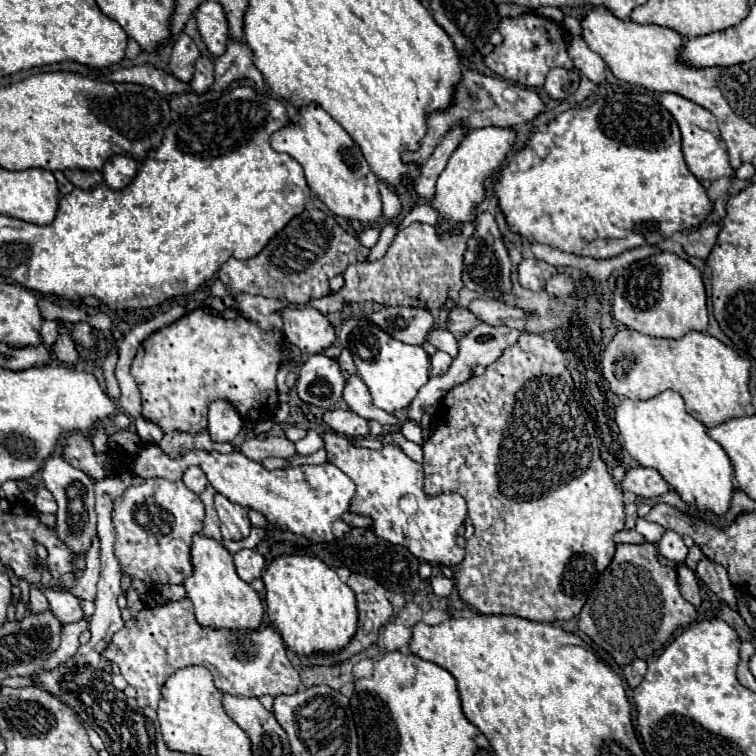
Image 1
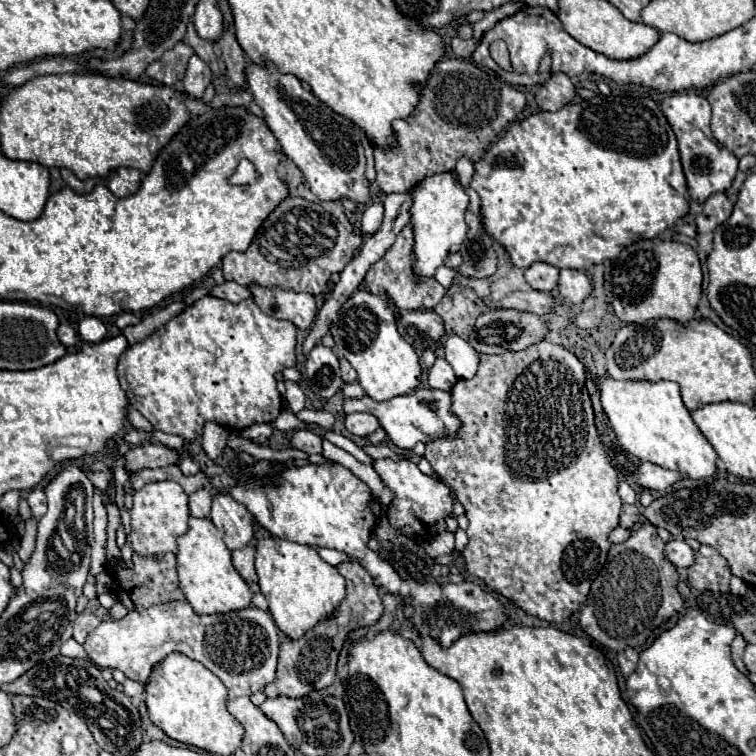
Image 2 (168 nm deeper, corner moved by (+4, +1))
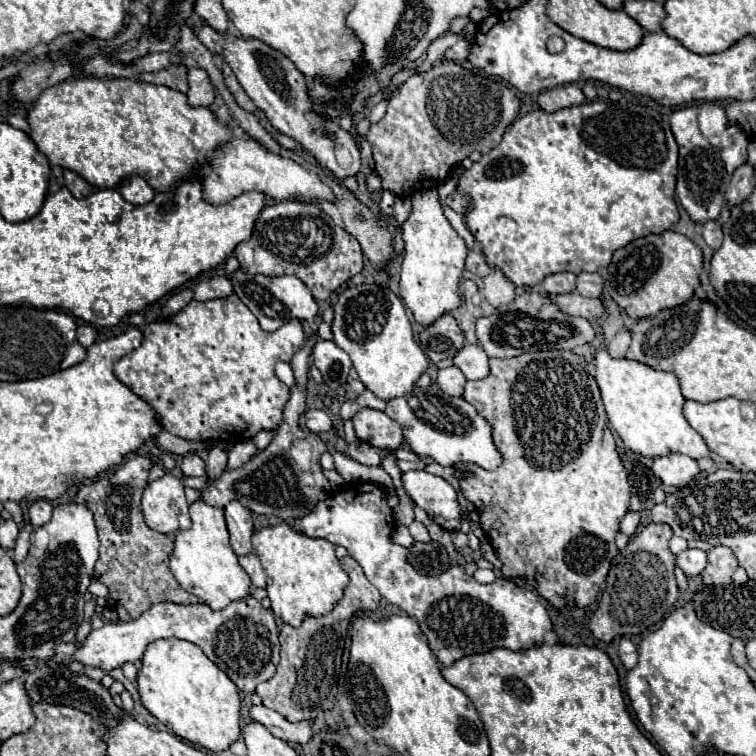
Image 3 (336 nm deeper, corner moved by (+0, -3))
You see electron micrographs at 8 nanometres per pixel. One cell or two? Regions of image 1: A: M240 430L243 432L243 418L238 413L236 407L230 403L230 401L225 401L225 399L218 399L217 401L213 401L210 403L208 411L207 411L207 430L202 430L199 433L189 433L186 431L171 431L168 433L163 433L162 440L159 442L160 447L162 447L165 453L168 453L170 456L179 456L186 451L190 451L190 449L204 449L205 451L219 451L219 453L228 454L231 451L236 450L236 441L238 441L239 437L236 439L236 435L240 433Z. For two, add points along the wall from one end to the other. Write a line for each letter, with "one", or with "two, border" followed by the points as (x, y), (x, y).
A: two, border (207, 429), (209, 436), (213, 440), (235, 443)

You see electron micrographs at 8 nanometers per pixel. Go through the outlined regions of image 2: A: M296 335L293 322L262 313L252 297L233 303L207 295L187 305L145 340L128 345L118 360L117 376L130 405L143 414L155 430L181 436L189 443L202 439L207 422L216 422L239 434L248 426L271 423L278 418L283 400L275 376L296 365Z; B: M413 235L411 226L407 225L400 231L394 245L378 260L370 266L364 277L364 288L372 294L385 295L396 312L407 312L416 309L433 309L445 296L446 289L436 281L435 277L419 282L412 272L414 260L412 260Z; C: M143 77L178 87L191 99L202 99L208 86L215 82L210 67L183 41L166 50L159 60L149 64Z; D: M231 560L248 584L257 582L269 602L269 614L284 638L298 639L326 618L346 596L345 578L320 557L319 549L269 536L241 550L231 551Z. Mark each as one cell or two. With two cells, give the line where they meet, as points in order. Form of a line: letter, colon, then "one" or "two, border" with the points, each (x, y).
A: one
B: one
C: two, border (194, 52), (187, 61), (187, 66), (178, 82), (178, 86)
D: two, border (254, 544), (254, 569), (258, 578), (257, 583)

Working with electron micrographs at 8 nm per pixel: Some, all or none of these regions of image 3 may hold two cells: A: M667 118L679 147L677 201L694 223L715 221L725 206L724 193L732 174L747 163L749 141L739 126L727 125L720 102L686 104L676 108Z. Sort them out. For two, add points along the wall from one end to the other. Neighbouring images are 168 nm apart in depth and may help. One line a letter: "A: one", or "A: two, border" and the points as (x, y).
A: one

